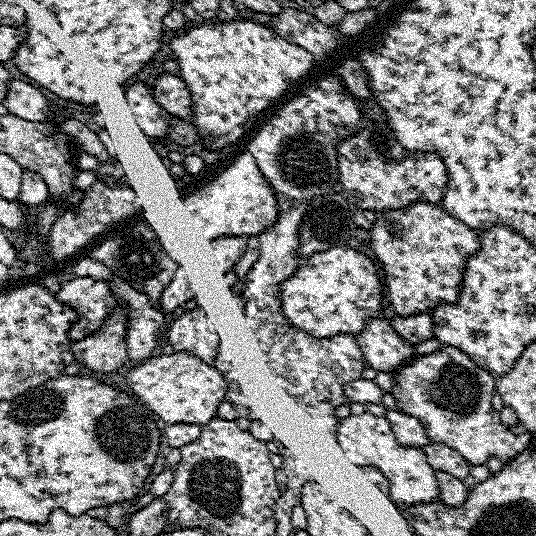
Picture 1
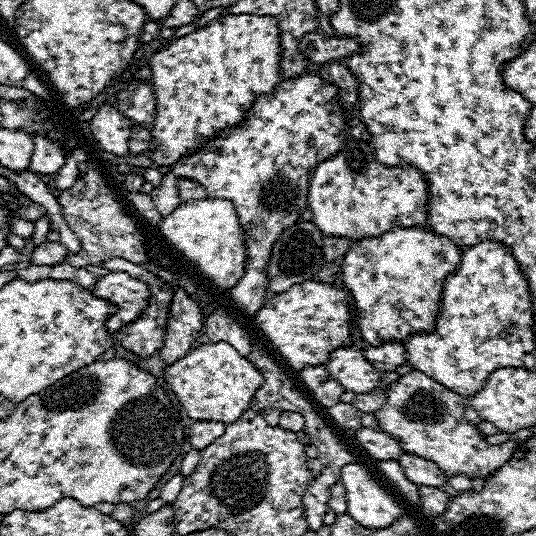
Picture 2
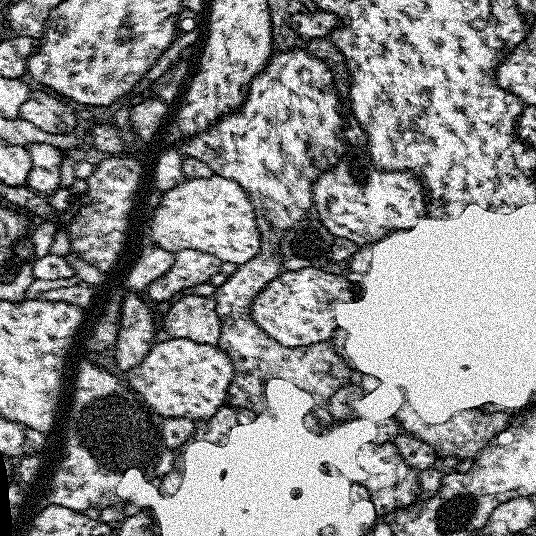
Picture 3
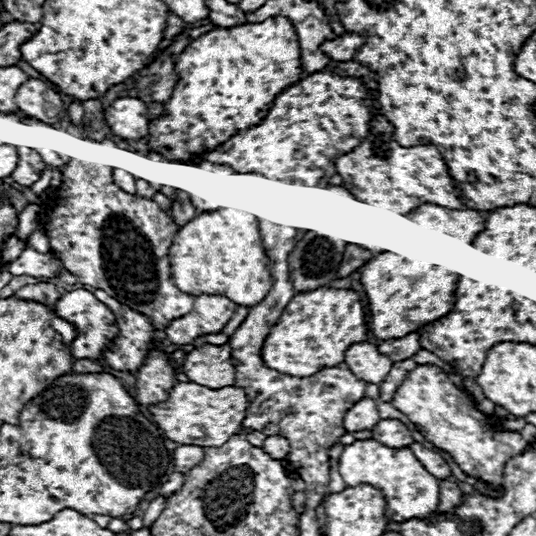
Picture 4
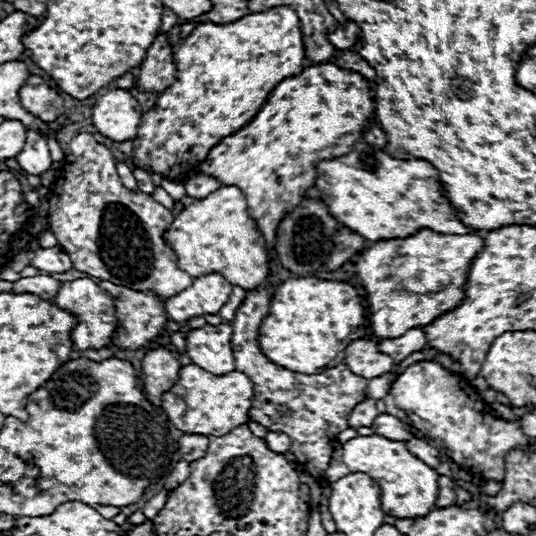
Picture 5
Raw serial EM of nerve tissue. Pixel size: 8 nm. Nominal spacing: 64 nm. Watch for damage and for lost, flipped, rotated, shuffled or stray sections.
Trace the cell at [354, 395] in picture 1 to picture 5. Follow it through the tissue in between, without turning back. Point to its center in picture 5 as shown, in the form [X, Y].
[364, 416]

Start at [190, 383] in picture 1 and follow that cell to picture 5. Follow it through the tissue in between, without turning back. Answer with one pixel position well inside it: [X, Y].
[210, 405]

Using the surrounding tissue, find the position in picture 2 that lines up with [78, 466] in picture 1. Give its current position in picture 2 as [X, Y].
[93, 460]

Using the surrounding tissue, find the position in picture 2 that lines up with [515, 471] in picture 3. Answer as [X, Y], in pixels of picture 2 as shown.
[528, 498]

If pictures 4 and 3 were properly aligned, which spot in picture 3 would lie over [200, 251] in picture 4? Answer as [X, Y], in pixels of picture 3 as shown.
[191, 214]

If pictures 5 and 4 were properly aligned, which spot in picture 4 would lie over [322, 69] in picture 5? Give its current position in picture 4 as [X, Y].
[323, 78]

